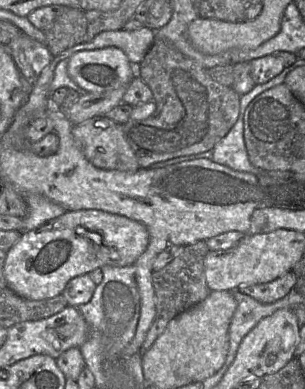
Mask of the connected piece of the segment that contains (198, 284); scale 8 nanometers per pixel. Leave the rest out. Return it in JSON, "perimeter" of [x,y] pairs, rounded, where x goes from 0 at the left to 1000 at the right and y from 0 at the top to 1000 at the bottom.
{"perimeter":[[[669,617],[610,630],[561,674],[498,699],[511,810],[456,907],[469,910],[502,887],[570,815],[656,779],[689,756],[692,748],[669,710],[669,663],[682,648],[685,640]]]}

